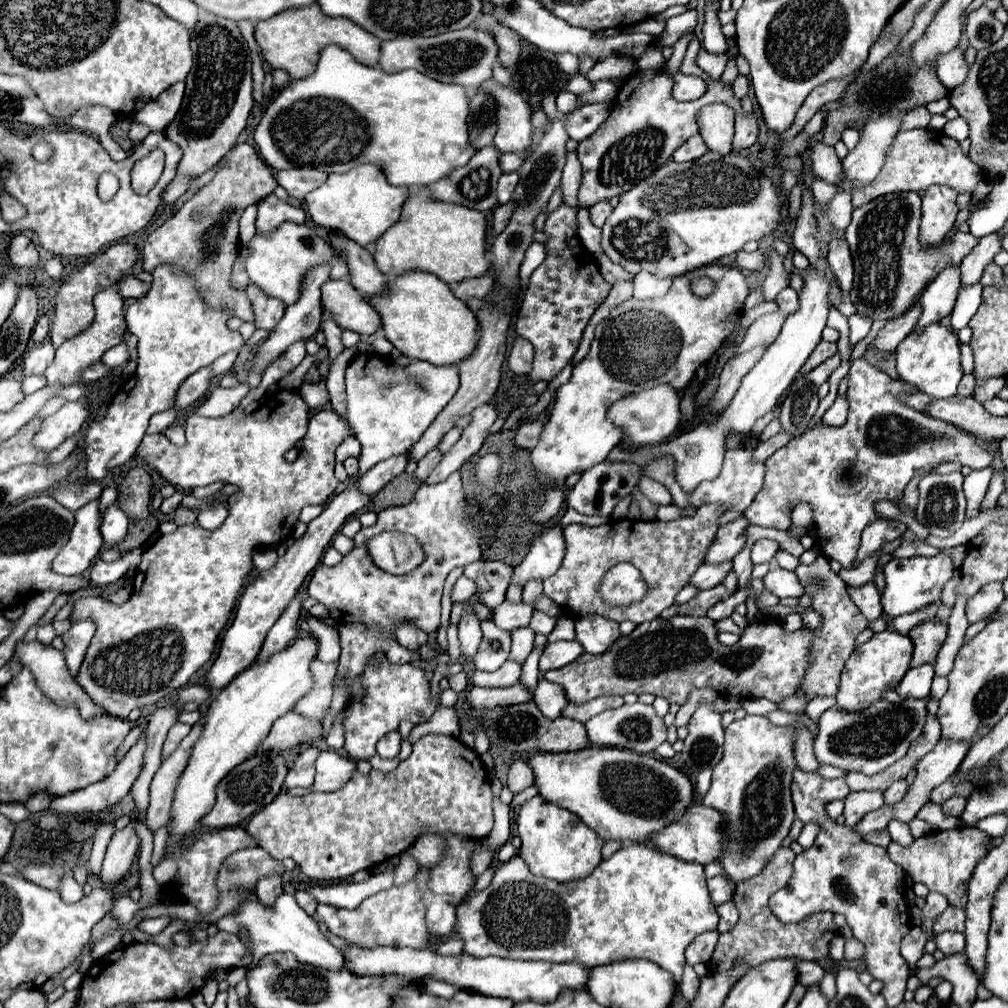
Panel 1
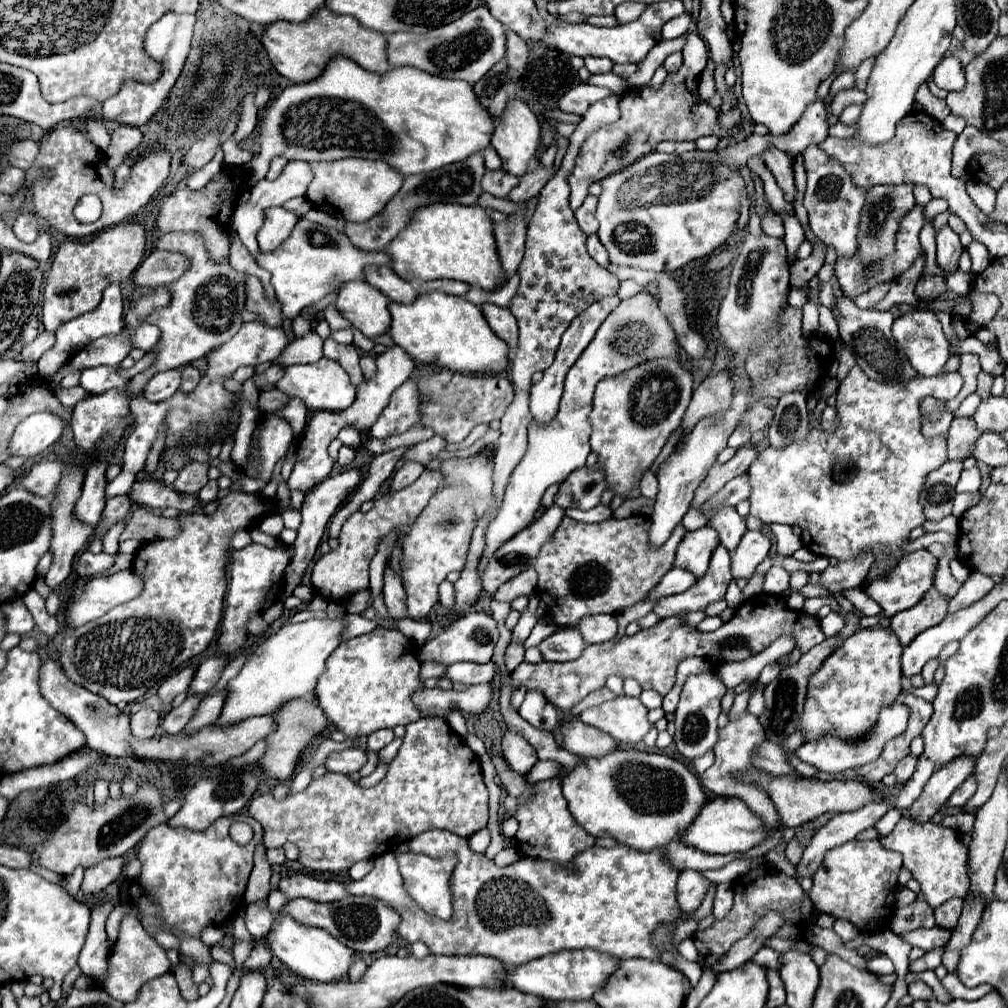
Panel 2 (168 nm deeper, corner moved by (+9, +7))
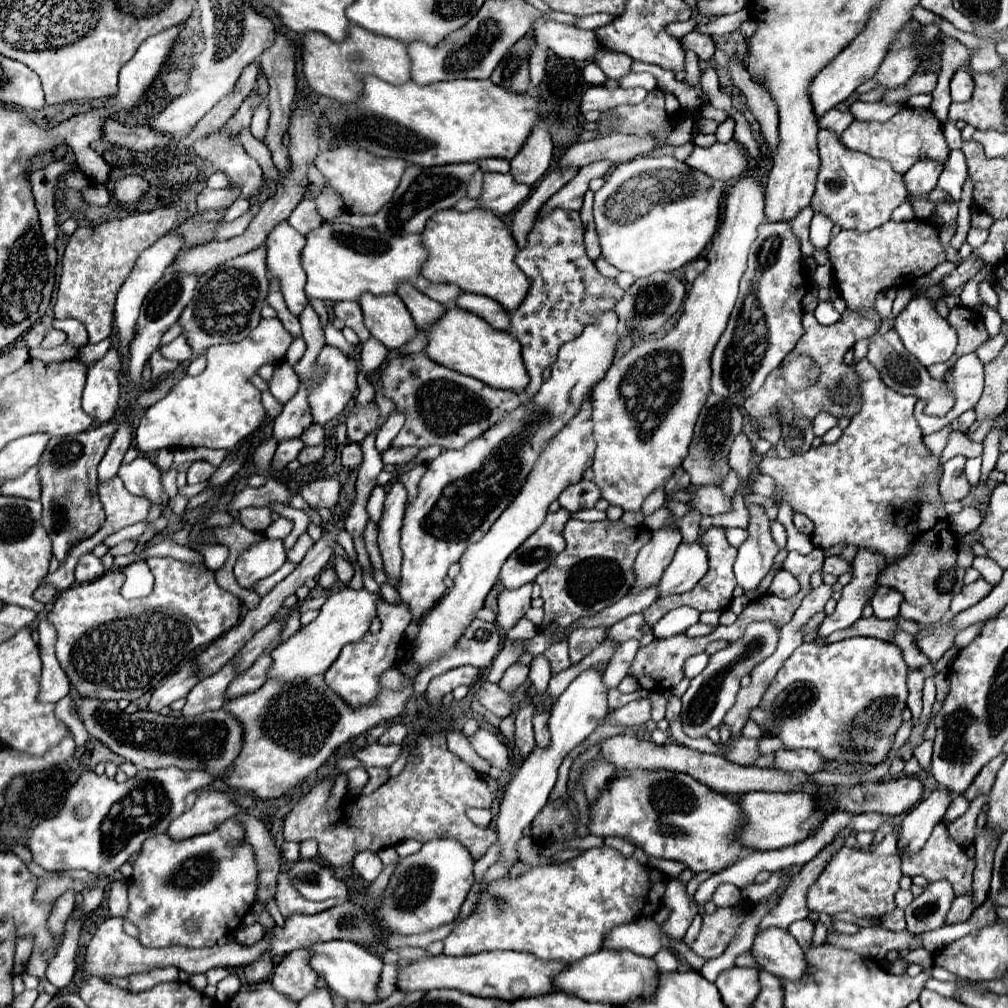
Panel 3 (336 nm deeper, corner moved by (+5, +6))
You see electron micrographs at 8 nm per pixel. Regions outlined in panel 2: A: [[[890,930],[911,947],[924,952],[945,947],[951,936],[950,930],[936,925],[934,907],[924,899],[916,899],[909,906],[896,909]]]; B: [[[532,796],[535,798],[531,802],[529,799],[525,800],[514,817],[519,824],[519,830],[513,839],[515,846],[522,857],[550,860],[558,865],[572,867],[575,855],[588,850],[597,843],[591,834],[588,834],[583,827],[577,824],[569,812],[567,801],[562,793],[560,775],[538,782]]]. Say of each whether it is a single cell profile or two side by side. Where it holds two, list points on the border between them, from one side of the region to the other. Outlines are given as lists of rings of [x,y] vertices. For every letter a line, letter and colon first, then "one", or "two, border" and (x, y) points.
A: two, border (935, 925), (928, 928), (906, 931), (899, 935)
B: one

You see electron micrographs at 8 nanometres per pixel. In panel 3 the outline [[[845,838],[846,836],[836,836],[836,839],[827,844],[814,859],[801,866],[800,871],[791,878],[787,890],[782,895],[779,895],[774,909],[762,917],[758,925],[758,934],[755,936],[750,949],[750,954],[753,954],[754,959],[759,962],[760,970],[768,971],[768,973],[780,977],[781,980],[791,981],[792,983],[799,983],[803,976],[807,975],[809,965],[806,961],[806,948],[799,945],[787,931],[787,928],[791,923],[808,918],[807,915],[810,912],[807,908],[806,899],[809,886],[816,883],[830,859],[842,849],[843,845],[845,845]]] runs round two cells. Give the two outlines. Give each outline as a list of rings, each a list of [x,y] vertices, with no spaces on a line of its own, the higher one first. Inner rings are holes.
[[[836,836],[836,839],[827,844],[814,859],[801,866],[800,871],[791,878],[787,890],[779,895],[774,909],[762,917],[758,932],[771,927],[786,929],[791,923],[808,918],[810,912],[806,899],[809,886],[816,883],[830,859],[842,849],[845,838],[846,836]]]
[[[771,927],[758,932],[750,954],[759,962],[760,970],[768,971],[781,980],[799,983],[809,970],[806,948],[801,947],[787,930]]]

